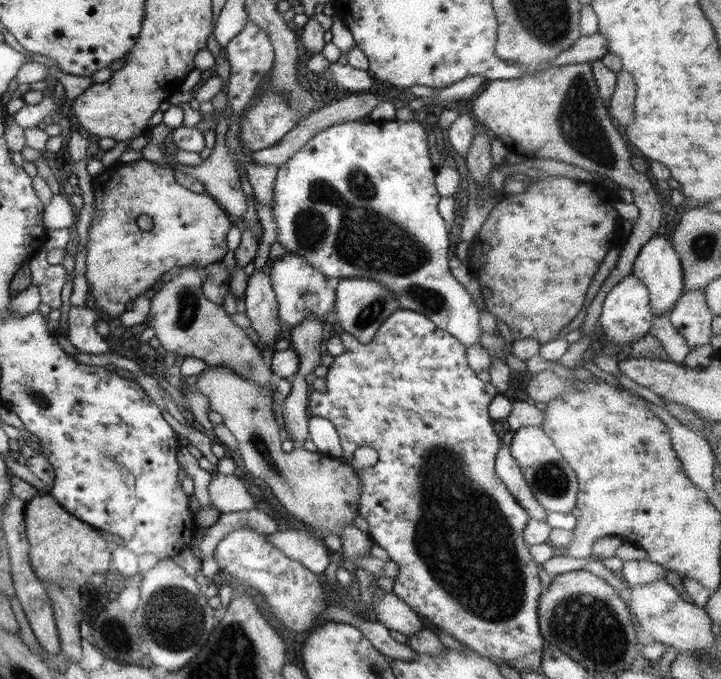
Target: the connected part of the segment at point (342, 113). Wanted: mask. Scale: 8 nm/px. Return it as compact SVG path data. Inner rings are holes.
M346 94L343 99L338 99L331 105L324 106L317 111L309 113L305 119L301 119L297 125L284 134L275 145L263 148L251 153L252 162L261 165L271 165L278 167L280 164L287 162L288 158L291 158L292 154L295 154L311 136L319 134L321 130L325 130L327 126L333 126L333 124L342 122L353 122L359 120L361 117L370 116L373 108L379 102L377 96L373 94Z

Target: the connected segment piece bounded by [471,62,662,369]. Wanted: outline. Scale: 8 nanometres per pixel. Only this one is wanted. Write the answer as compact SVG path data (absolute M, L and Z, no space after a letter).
M583 62L582 64L548 66L540 70L536 75L522 75L515 79L488 81L474 96L471 112L475 116L475 121L491 130L494 136L501 140L508 152L521 154L526 158L557 160L565 162L565 164L571 164L571 166L577 166L577 168L582 168L583 170L587 170L587 172L607 176L607 178L611 178L619 187L631 191L632 203L638 208L638 218L632 224L628 238L620 245L620 253L616 265L601 283L596 295L586 308L586 314L579 327L581 329L581 340L577 340L575 344L568 345L563 356L556 362L565 368L578 368L577 359L582 354L585 354L589 348L593 329L598 324L598 316L601 312L605 295L611 290L612 286L615 286L615 283L618 283L631 273L633 260L639 254L641 246L659 228L662 214L660 200L653 188L653 184L645 176L645 172L638 173L631 167L631 163L629 163L631 155L627 152L625 142L621 138L622 133L615 129L614 123L611 123L608 104L599 98L599 92L597 92L597 86L592 76L590 63Z

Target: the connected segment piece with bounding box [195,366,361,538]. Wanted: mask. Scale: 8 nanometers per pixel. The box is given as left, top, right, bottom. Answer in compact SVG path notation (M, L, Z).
M206 367L198 374L195 385L207 397L210 411L221 416L223 426L237 441L236 450L241 455L245 470L267 484L279 504L295 520L316 528L315 532L319 534L330 532L339 538L345 525L353 525L355 516L359 515L357 501L361 490L347 461L302 448L294 448L288 454L283 452L280 445L284 436L270 407L273 398L253 382L233 374L231 368Z

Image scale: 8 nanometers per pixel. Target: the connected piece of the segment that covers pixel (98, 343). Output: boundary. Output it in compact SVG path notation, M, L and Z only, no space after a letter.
M91 304L72 307L68 311L68 331L64 336L81 354L107 354L107 339L95 330L97 311Z

